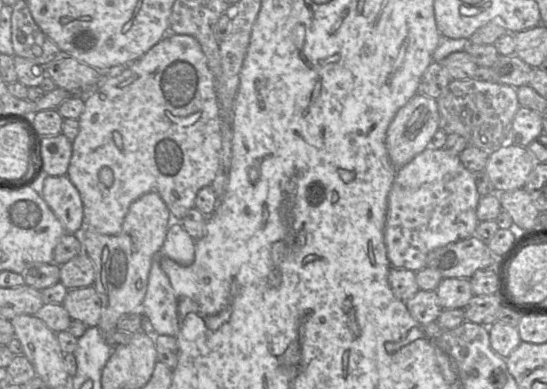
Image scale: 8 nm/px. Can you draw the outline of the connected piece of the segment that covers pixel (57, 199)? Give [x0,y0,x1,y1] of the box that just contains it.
[41,176,83,238]

